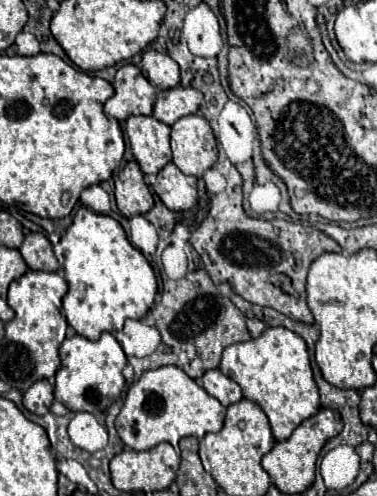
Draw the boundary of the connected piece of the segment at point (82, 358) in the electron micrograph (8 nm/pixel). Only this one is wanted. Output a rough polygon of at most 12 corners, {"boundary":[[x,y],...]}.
{"boundary":[[110,332],[60,346],[54,398],[104,412],[122,392],[126,354]]}

